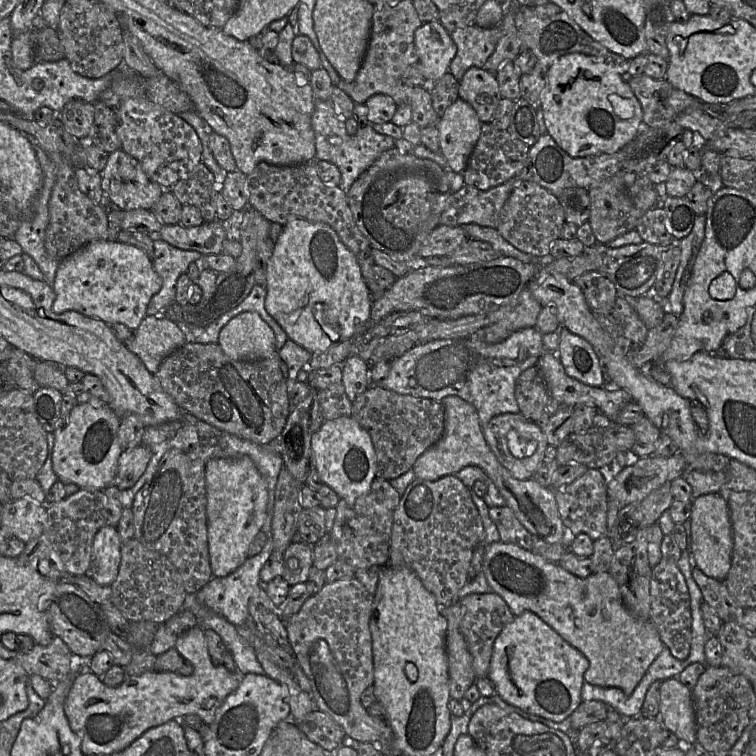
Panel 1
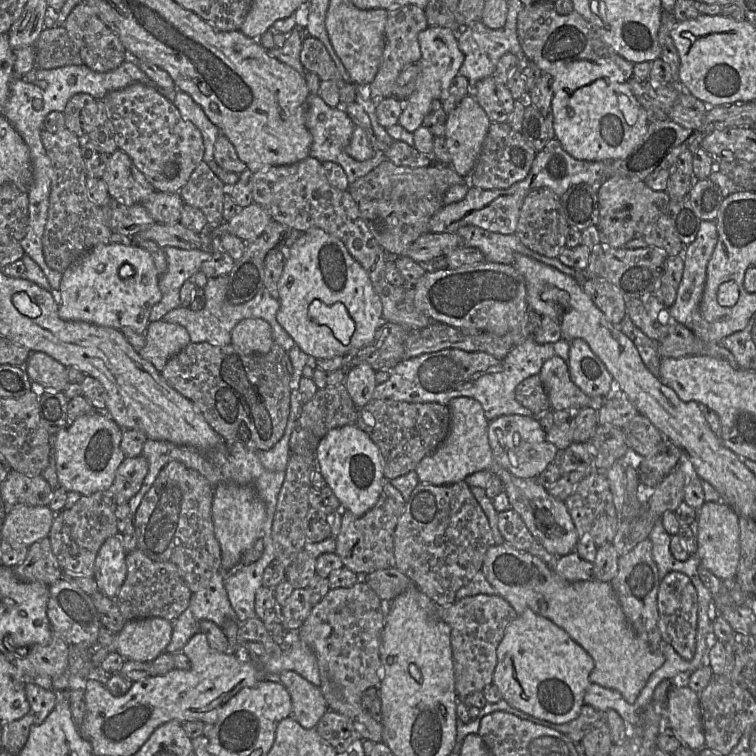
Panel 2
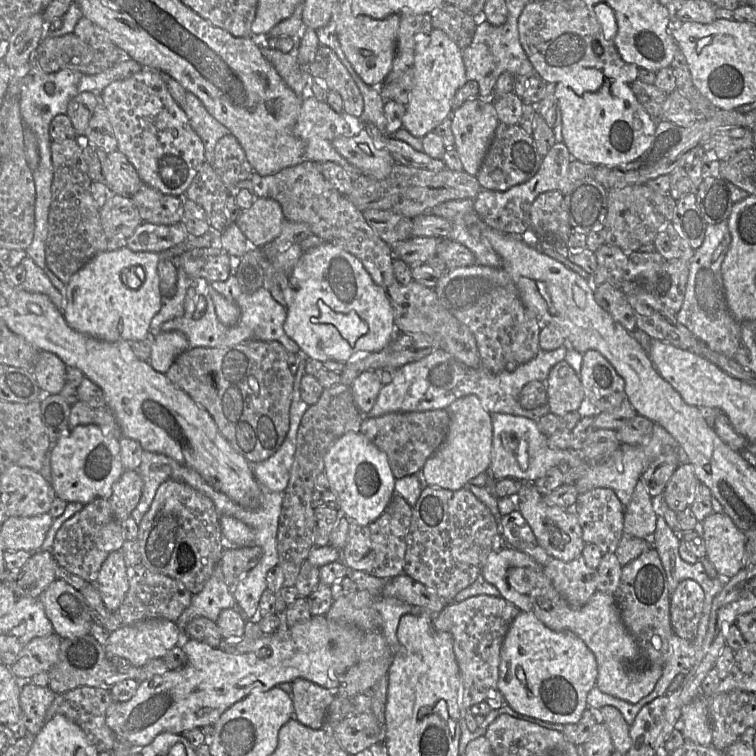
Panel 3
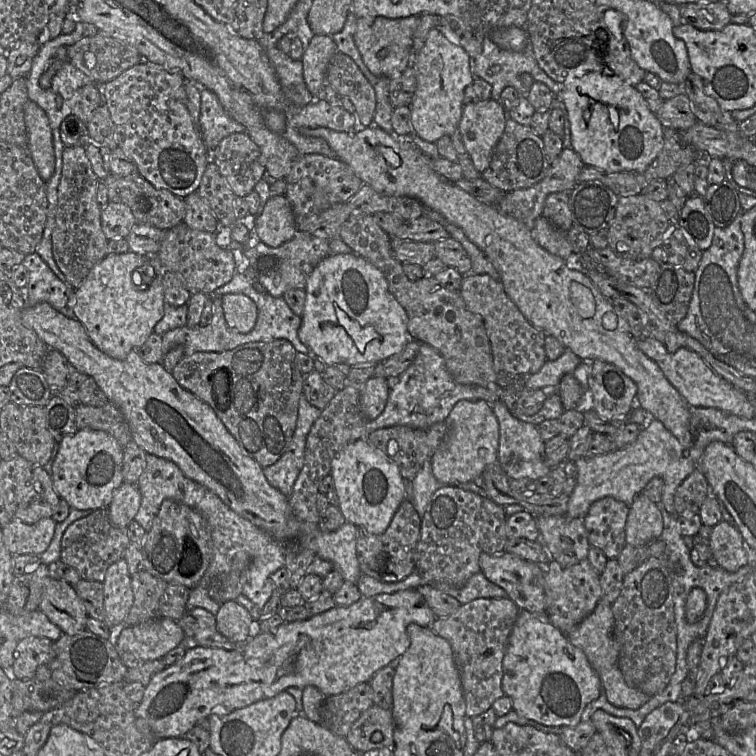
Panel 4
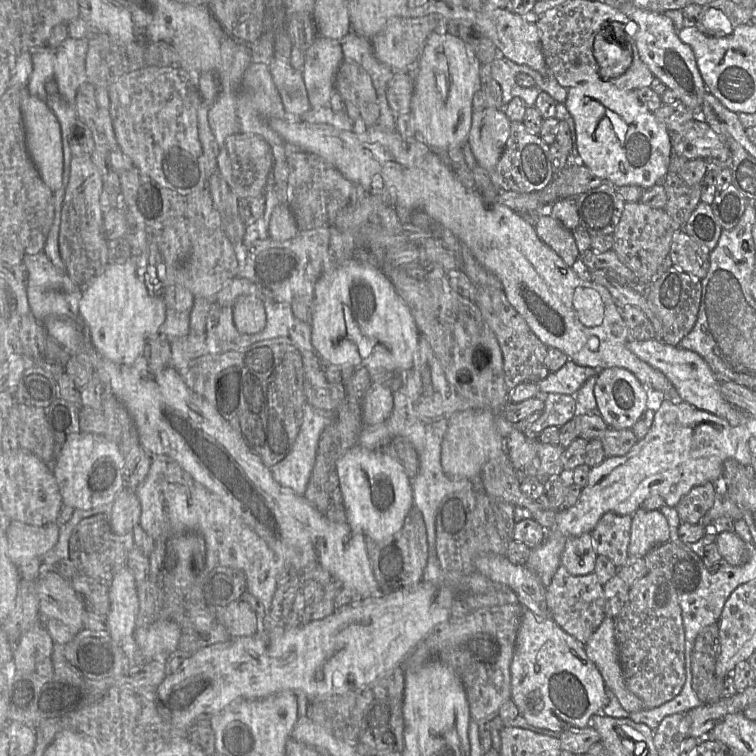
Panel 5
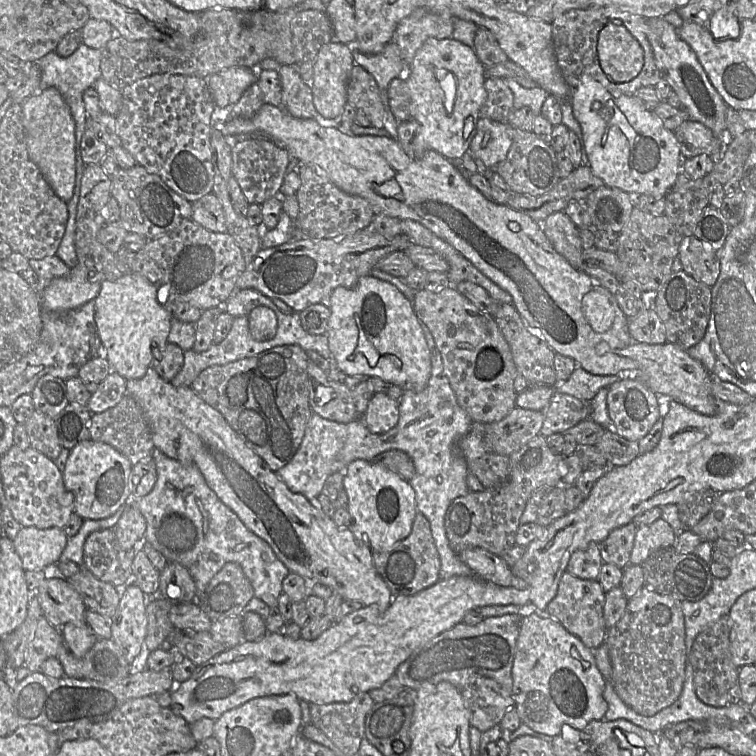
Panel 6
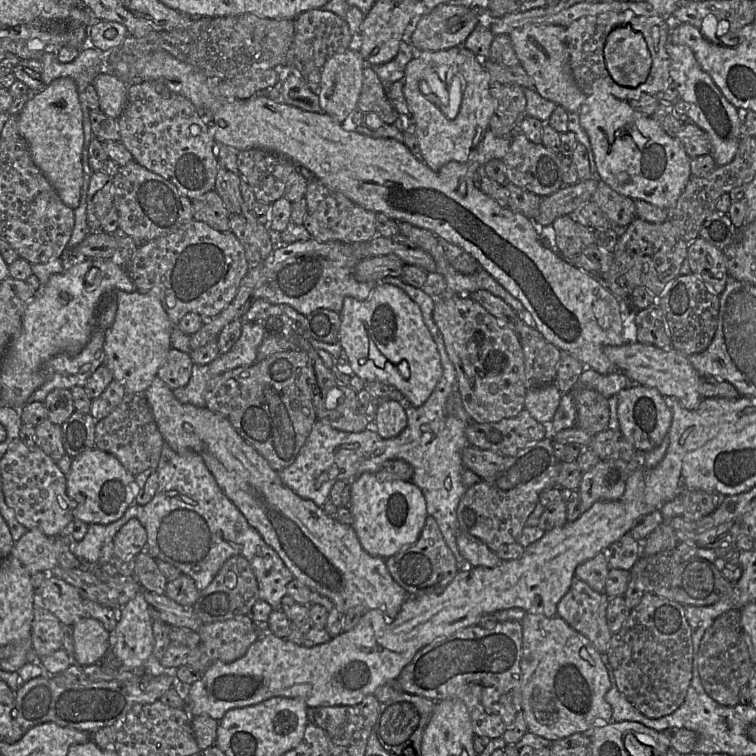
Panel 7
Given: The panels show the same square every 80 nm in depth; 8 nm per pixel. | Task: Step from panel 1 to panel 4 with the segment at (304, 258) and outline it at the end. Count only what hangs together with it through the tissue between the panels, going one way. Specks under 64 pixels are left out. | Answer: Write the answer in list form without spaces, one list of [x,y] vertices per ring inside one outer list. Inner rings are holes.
[[[354,252],[331,254],[323,259],[309,275],[305,292],[305,308],[298,337],[327,366],[378,364],[401,352],[413,340],[407,328],[407,314],[391,293],[383,273]]]

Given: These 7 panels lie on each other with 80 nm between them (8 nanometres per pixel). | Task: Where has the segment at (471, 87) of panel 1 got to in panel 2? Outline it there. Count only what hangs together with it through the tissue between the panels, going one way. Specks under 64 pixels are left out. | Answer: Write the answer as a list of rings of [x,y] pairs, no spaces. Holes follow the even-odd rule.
[[[494,76],[480,80],[471,89],[471,94],[484,109],[491,122],[506,122],[515,107],[510,90]]]

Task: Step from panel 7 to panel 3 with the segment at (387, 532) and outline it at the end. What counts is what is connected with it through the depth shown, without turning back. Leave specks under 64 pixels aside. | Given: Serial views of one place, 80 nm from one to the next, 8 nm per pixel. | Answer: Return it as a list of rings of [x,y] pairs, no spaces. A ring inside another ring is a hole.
[[[360,432],[346,433],[329,448],[324,456],[323,473],[338,497],[342,515],[362,526],[375,521],[395,493],[396,479],[386,455]]]

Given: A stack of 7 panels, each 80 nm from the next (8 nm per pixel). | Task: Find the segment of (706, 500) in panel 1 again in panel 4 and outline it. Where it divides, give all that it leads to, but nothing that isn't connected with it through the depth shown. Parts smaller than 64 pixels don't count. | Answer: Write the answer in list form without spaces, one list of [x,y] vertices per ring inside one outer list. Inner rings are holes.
[[[722,520],[712,527],[709,536],[714,564],[729,572],[736,572],[750,564],[750,552],[732,522]]]

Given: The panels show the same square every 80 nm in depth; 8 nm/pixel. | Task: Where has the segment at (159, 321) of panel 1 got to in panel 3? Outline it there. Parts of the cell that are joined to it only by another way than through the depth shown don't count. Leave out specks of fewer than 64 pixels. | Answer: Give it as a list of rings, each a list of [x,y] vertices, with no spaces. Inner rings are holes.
[[[161,331],[155,335],[149,363],[156,371],[165,374],[174,360],[189,348],[189,341],[184,333]]]

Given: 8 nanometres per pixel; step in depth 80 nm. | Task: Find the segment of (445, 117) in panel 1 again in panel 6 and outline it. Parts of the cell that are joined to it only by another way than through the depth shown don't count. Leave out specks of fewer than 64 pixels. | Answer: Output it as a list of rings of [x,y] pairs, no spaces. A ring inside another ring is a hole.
[[[481,116],[469,149],[476,159],[488,167],[493,167],[506,158],[512,140],[513,127],[509,123]]]

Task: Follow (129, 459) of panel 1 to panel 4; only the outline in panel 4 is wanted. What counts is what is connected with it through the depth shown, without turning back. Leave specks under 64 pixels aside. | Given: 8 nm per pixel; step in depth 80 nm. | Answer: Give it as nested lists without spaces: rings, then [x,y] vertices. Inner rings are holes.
[[[123,482],[114,492],[108,507],[108,514],[113,525],[127,528],[134,520],[141,504],[141,494],[136,484]]]

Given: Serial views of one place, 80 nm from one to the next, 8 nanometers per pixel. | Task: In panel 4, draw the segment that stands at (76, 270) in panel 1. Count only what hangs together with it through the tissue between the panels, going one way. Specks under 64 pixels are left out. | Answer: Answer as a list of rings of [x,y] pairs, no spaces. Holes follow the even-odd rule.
[[[132,251],[122,254],[108,254],[90,271],[84,282],[75,289],[74,314],[85,328],[94,345],[108,356],[124,360],[128,354],[142,346],[154,332],[155,325],[164,316],[164,287],[165,270],[154,255],[139,255]],[[146,268],[153,271],[151,282],[145,280],[146,286],[139,280],[139,269]]]

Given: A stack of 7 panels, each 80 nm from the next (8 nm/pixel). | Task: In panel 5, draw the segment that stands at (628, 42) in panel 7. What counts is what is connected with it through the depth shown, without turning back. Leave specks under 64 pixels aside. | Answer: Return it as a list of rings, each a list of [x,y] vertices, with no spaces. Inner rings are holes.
[[[606,26],[596,35],[593,45],[600,76],[606,80],[614,80],[623,75],[632,63],[628,49],[617,41],[613,30]]]

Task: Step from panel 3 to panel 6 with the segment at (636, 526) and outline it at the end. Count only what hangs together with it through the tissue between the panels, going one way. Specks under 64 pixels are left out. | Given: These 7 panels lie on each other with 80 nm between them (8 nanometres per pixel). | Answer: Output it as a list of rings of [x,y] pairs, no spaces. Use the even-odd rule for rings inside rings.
[[[659,518],[655,522],[636,529],[631,564],[641,564],[654,552],[674,546],[676,534],[667,521]]]

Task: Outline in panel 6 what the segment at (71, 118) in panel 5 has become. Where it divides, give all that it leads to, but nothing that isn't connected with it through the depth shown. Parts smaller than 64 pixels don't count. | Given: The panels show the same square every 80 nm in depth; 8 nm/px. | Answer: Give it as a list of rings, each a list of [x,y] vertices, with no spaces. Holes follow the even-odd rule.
[[[81,43],[75,52],[68,57],[61,57],[55,51],[52,51],[42,57],[36,64],[40,69],[39,90],[54,87],[69,105],[76,122],[77,144],[80,146],[81,138],[86,128],[83,93],[86,89],[94,87],[96,80],[101,78],[101,50],[90,48]]]

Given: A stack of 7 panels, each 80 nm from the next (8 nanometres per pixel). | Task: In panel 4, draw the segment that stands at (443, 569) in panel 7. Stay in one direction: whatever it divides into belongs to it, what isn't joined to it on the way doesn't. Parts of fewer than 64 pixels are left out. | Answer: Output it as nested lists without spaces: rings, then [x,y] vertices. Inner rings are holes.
[[[405,499],[384,533],[371,534],[363,528],[357,528],[356,553],[361,573],[385,583],[407,578],[415,571],[415,552],[420,538],[420,527],[420,515],[413,504]]]

